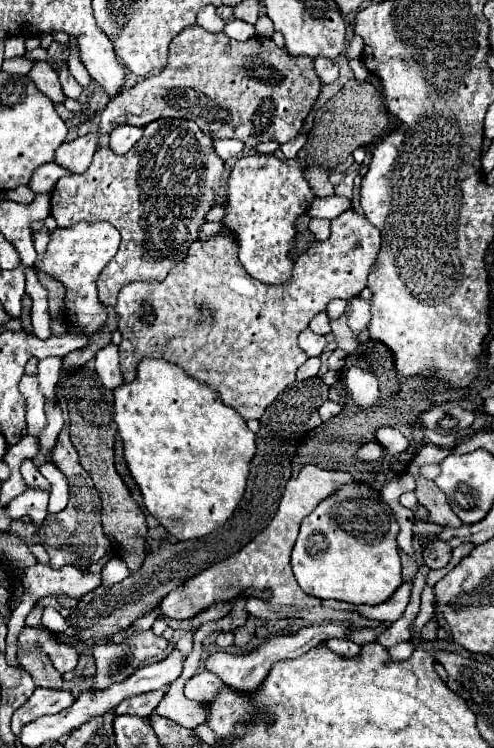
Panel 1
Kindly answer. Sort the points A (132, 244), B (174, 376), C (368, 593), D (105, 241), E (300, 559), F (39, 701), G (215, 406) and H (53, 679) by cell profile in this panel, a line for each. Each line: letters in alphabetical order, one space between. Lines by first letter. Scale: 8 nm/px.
A
B G
C E
D
F
H

